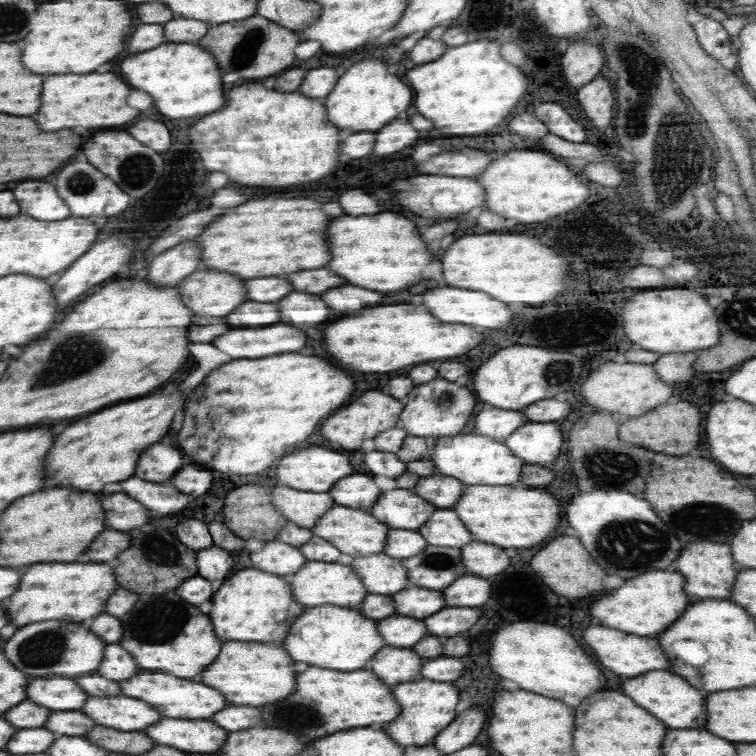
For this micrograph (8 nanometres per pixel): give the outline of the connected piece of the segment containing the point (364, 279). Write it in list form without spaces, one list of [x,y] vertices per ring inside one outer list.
[[[382,212],[374,216],[338,216],[336,220],[332,220],[332,252],[336,252],[336,260],[332,260],[328,268],[332,268],[336,276],[344,276],[344,280],[348,280],[350,284],[376,292],[396,292],[416,284],[420,272],[432,260],[420,234],[416,232],[416,226],[408,218],[394,212]]]

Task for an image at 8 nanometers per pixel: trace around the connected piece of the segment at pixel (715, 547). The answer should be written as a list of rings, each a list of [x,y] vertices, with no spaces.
[[[716,542],[688,544],[676,572],[688,576],[688,594],[698,598],[728,598],[736,578],[730,548]]]

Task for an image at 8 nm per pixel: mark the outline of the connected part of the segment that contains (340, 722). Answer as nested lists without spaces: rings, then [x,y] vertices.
[[[314,666],[300,672],[300,688],[296,688],[296,696],[288,696],[288,700],[280,700],[276,704],[264,704],[260,710],[264,726],[288,728],[288,732],[300,732],[308,740],[348,728],[372,724],[382,726],[400,714],[390,686],[382,684],[370,670],[334,672]]]

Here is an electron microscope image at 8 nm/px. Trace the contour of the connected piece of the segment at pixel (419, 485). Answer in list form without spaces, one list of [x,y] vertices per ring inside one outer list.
[[[434,474],[428,478],[420,478],[414,486],[414,492],[420,492],[424,500],[436,504],[437,508],[453,508],[459,502],[462,482],[454,476],[446,478],[442,474]]]

